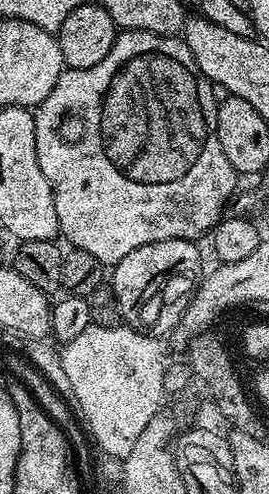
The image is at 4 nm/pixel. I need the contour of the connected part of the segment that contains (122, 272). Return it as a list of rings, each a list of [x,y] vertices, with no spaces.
[[[185,238],[161,240],[129,252],[115,265],[109,274],[109,285],[126,325],[156,336],[178,327],[204,273],[203,258],[195,246],[194,241]]]

